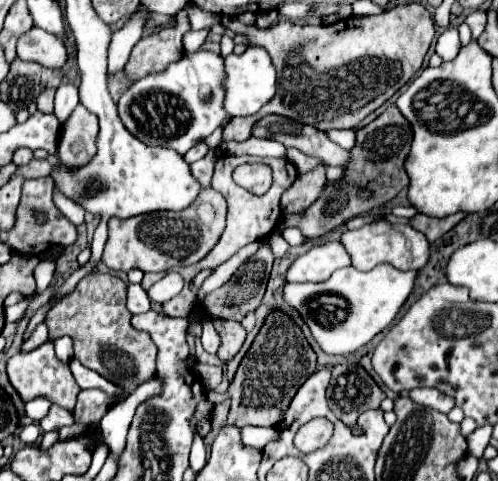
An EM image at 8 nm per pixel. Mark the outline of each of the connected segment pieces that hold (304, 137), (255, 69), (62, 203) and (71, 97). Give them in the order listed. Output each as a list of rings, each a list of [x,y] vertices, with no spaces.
[[[269,114],[253,124],[253,136],[255,138],[271,138],[287,148],[297,148],[307,156],[315,156],[323,160],[329,166],[341,166],[345,168],[351,160],[351,154],[331,142],[327,134],[319,132],[317,128],[311,128],[307,124],[295,122],[285,116]]]
[[[247,46],[247,50],[241,56],[229,54],[225,58],[225,72],[227,72],[225,110],[229,112],[231,118],[253,116],[261,110],[261,106],[265,106],[275,96],[275,90],[277,90],[275,68],[271,64],[271,58],[269,58],[267,50],[261,48],[261,46]]]
[[[53,190],[53,202],[55,202],[55,206],[77,226],[77,224],[81,224],[83,222],[83,214],[85,214],[85,210],[79,206],[79,204],[75,204],[73,200],[69,200],[61,190]]]
[[[63,84],[57,88],[57,94],[55,94],[55,116],[59,118],[59,122],[63,124],[71,112],[77,108],[79,104],[79,98],[77,98],[77,86],[73,84]]]

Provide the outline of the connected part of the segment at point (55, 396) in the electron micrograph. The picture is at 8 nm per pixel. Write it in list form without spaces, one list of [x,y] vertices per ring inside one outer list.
[[[45,342],[43,346],[35,348],[33,352],[27,352],[27,354],[19,352],[15,356],[11,356],[9,362],[7,362],[7,376],[25,402],[33,400],[35,396],[47,396],[51,402],[73,412],[79,388],[77,388],[77,382],[71,376],[69,366],[57,360],[55,350],[53,350],[53,342]]]

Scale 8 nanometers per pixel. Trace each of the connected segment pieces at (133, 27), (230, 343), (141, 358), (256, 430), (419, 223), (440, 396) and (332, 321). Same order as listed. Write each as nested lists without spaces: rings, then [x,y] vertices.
[[[139,4],[133,16],[123,24],[121,30],[113,32],[111,44],[109,44],[109,78],[113,78],[117,72],[121,72],[129,60],[131,48],[141,40],[143,28],[147,22],[149,8],[145,4]]]
[[[215,318],[213,320],[213,326],[217,328],[217,332],[221,336],[221,348],[219,348],[217,356],[227,362],[241,348],[241,344],[245,340],[245,330],[243,330],[243,326],[239,322],[223,320],[223,318]]]
[[[87,274],[71,294],[61,296],[49,308],[43,322],[49,329],[50,341],[71,336],[75,342],[75,358],[83,366],[121,384],[127,392],[133,392],[139,384],[155,376],[157,346],[147,332],[133,330],[129,322],[131,312],[125,306],[125,294],[127,286],[121,278],[111,274]]]
[[[249,426],[249,428],[243,428],[241,430],[241,438],[243,438],[243,444],[247,446],[253,446],[253,448],[263,448],[271,438],[275,438],[275,428],[259,428],[259,426]]]
[[[457,212],[445,218],[433,218],[433,216],[423,216],[417,214],[411,218],[411,226],[419,232],[423,232],[431,242],[435,242],[437,238],[441,238],[445,232],[449,232],[455,224],[459,224],[467,214],[465,212]]]
[[[413,388],[409,392],[409,398],[423,406],[429,406],[437,412],[443,412],[443,414],[449,414],[449,410],[455,406],[455,400],[451,396],[439,392],[437,388]]]
[[[379,264],[369,272],[347,266],[333,272],[325,282],[287,284],[285,300],[301,312],[323,352],[345,356],[371,342],[395,320],[419,278],[417,274],[419,270],[397,270],[391,264]]]

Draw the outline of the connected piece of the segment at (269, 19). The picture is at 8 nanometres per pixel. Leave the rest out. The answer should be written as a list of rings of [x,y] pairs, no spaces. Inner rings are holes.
[[[269,10],[269,12],[263,12],[263,14],[257,16],[255,26],[257,26],[257,28],[269,28],[269,26],[273,26],[275,22],[277,22],[277,10]]]

